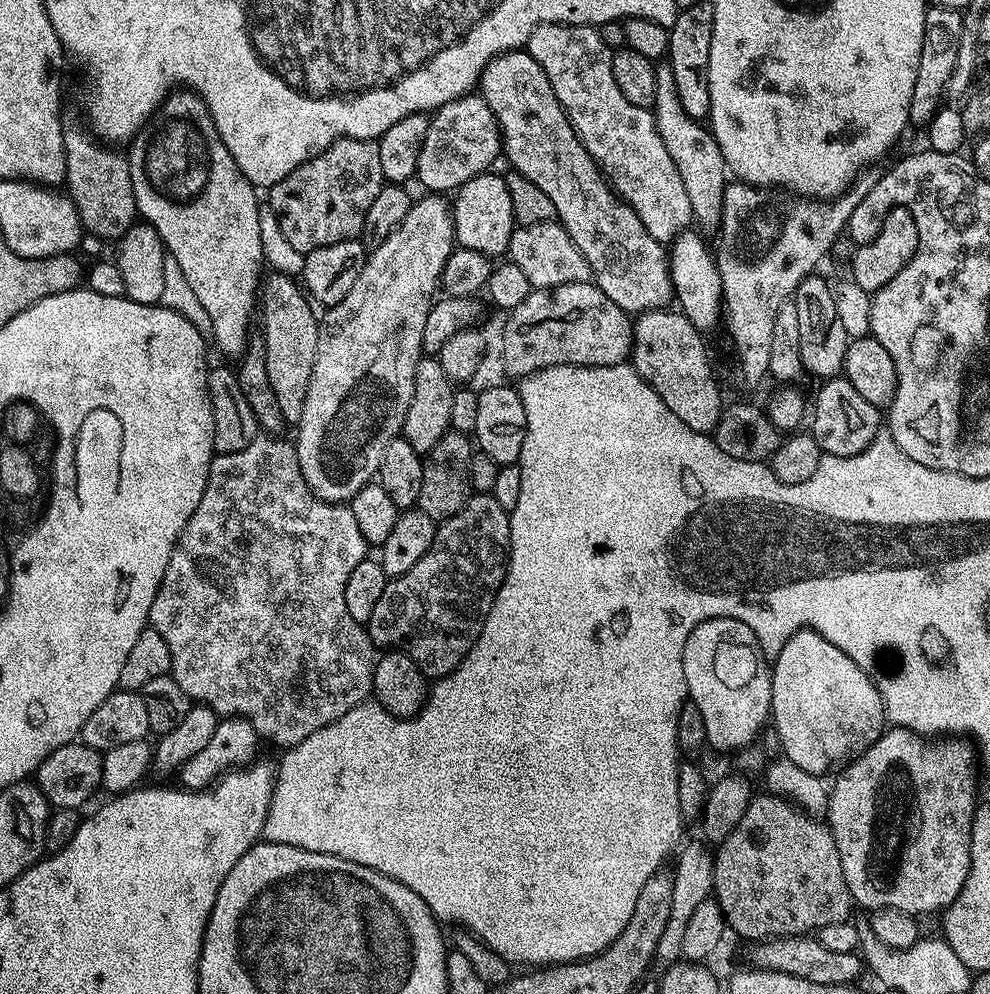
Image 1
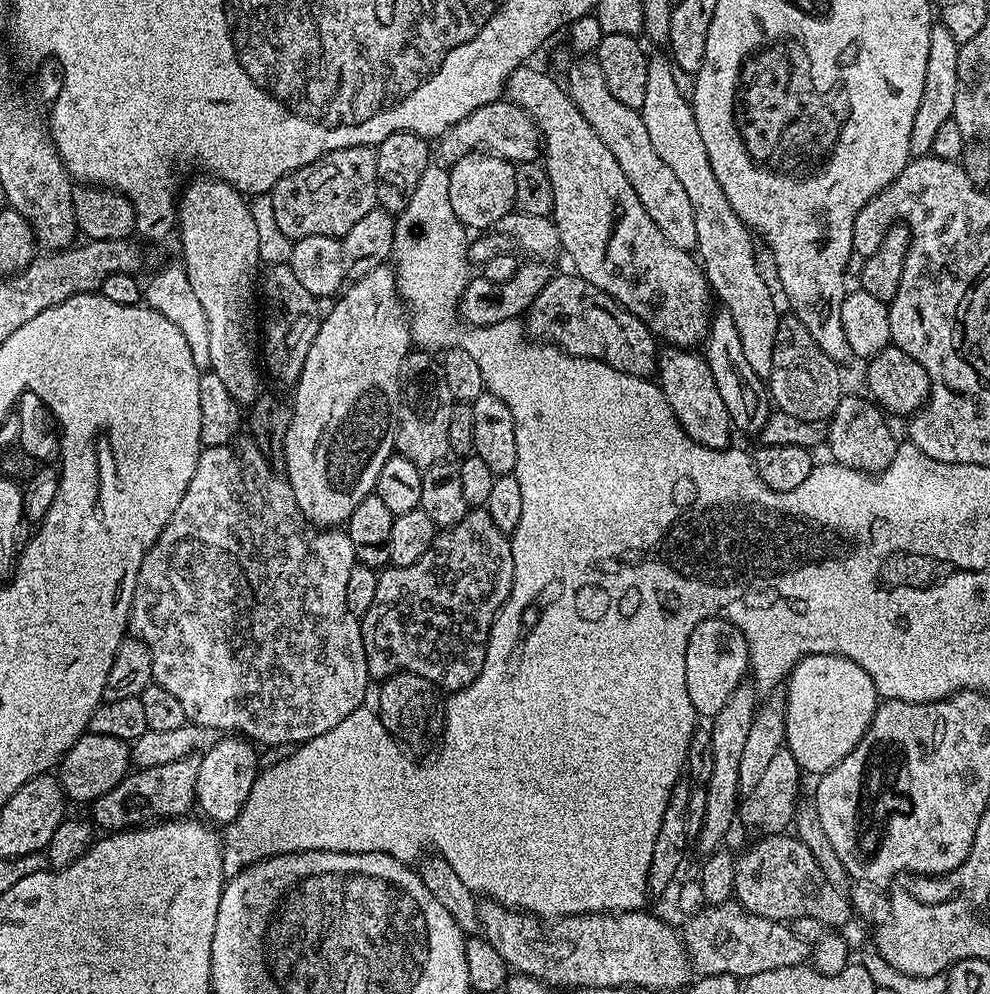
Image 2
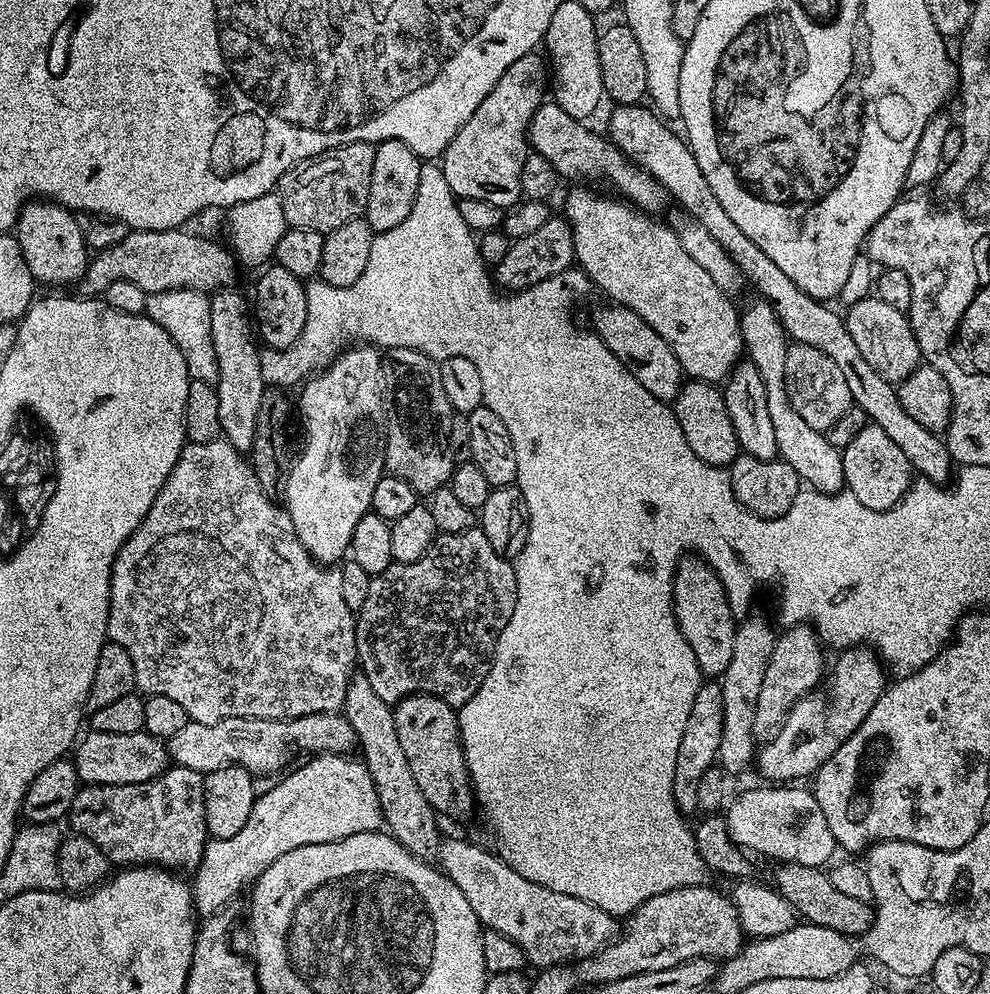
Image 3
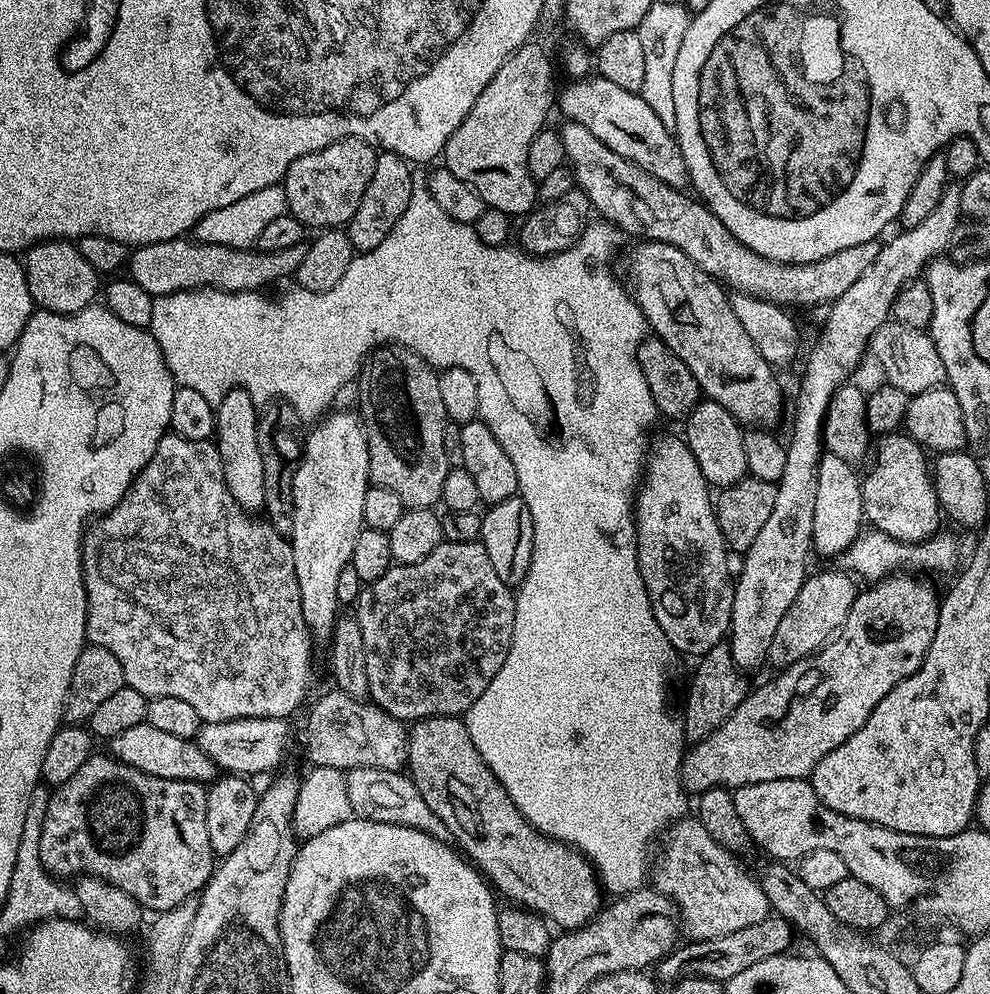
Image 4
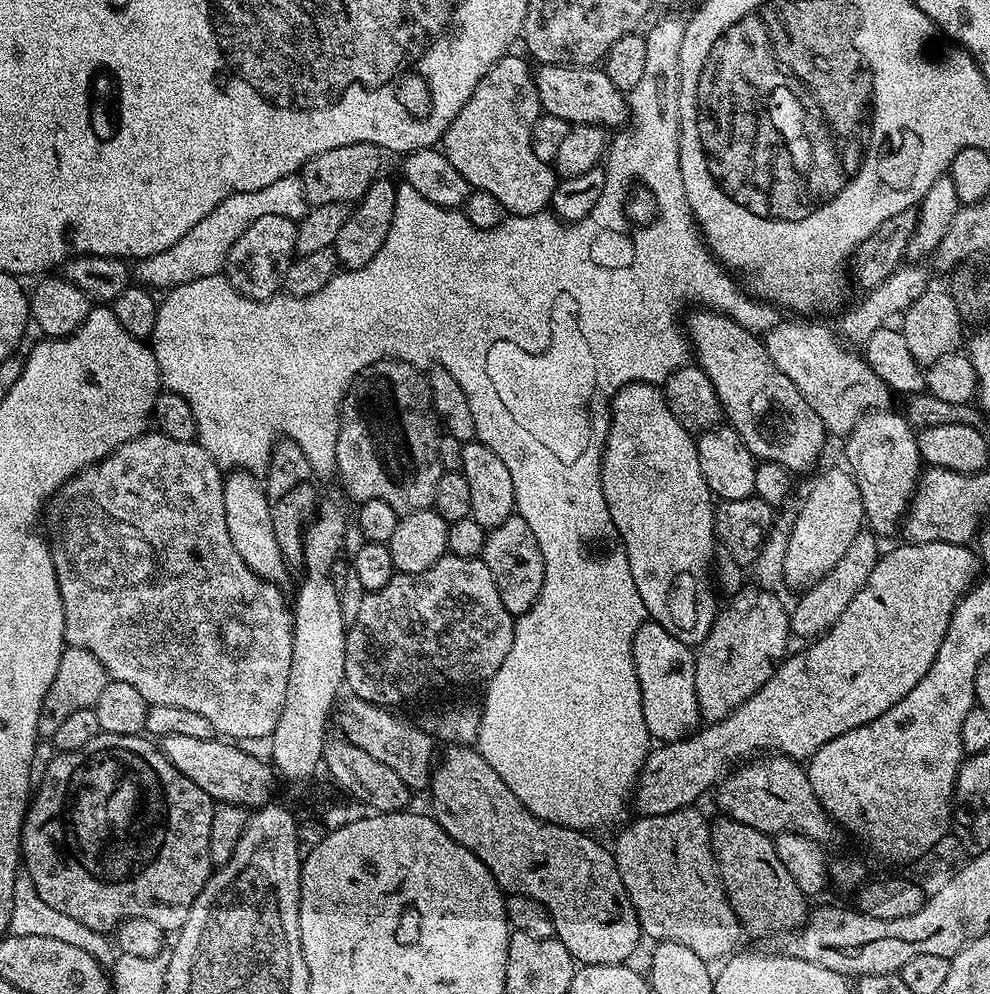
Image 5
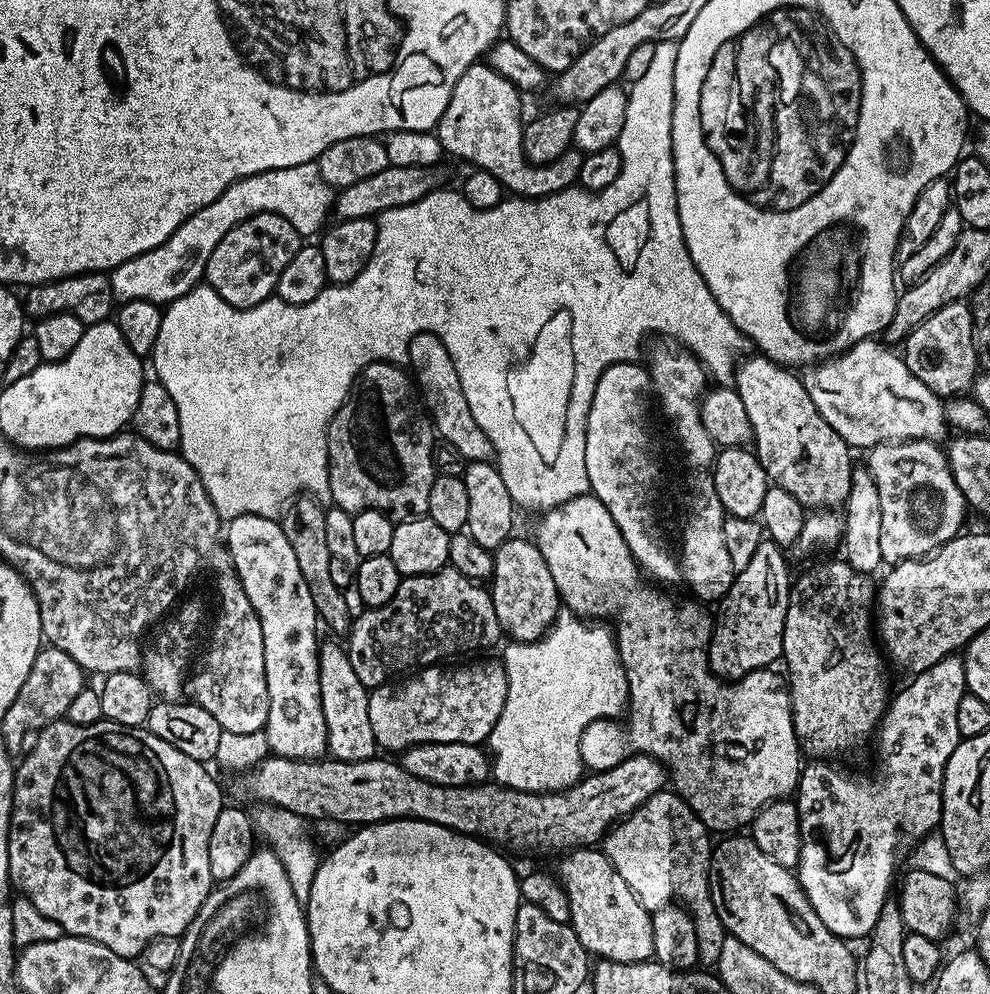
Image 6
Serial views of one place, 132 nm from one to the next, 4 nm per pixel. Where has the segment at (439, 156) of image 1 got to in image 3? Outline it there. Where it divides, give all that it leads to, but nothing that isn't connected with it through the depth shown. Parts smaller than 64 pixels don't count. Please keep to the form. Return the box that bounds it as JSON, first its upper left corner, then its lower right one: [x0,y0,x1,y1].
[528,102,666,214]

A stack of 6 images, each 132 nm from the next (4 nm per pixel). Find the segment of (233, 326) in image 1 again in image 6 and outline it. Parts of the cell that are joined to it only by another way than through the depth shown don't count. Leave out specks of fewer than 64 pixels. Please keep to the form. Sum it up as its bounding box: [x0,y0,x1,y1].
[226,514,327,760]

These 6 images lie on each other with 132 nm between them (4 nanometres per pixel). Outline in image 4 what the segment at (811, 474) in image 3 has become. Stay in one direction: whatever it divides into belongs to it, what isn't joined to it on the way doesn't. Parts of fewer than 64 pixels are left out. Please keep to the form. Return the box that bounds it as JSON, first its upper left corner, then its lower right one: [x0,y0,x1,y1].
[812,454,865,557]

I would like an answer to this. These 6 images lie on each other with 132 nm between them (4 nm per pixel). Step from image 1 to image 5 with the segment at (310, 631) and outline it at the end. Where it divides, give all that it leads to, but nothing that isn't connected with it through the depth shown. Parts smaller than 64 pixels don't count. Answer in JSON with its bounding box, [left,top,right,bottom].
[46,430,292,742]

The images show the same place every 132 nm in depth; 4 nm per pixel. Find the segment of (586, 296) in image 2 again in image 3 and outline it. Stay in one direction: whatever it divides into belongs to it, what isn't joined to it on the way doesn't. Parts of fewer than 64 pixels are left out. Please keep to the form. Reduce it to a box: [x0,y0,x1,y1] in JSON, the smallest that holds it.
[591,302,686,402]

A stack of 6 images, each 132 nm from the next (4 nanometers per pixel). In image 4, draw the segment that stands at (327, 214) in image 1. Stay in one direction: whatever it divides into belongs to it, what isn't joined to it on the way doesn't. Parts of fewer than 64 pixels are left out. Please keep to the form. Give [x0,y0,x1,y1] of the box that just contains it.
[282,136,377,230]

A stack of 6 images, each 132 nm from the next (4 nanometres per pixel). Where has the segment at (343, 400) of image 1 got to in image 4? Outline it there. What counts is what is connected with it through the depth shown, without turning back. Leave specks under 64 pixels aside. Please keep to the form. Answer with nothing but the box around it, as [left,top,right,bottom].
[290,411,370,641]

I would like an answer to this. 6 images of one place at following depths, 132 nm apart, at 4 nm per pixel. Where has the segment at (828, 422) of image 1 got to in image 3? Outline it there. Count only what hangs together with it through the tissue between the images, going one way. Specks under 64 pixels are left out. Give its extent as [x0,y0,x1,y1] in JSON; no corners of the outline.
[842,422,914,510]

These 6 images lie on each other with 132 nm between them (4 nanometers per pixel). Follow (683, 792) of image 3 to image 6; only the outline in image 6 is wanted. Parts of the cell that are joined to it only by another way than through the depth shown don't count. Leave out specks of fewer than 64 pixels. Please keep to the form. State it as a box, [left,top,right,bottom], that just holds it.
[708,538,790,681]

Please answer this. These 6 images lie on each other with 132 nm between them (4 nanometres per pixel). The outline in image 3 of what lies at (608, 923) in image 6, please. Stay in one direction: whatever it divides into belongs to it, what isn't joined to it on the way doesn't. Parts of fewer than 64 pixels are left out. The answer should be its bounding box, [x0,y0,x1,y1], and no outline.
[394,696,474,816]

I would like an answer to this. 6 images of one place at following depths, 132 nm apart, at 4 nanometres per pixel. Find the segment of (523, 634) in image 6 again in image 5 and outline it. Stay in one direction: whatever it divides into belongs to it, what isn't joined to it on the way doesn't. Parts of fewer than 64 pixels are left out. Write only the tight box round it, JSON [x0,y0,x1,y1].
[482,514,544,618]

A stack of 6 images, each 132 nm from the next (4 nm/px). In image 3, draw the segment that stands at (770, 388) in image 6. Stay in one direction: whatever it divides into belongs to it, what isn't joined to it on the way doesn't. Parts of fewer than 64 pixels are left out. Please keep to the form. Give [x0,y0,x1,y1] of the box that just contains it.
[563,186,745,384]

